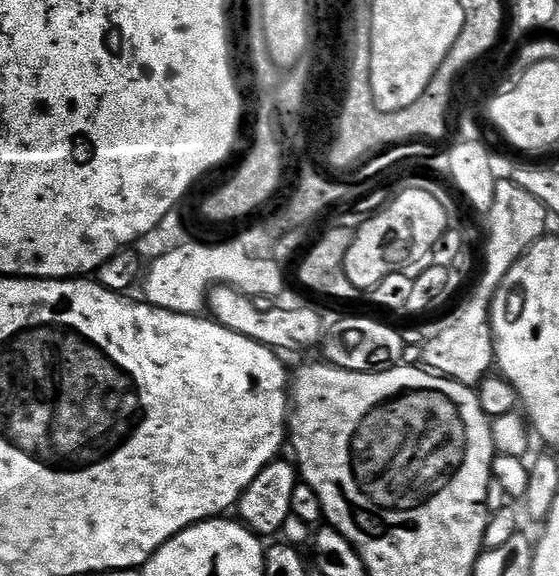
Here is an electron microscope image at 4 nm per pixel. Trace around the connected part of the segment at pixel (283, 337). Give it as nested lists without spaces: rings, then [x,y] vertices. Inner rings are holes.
[[[216,285],[210,290],[208,313],[218,324],[283,354],[294,353],[297,349],[310,349],[313,345],[321,346],[324,341],[322,317],[316,310],[298,305],[295,309],[275,307],[272,311],[259,311],[253,297],[247,297],[230,285]]]

